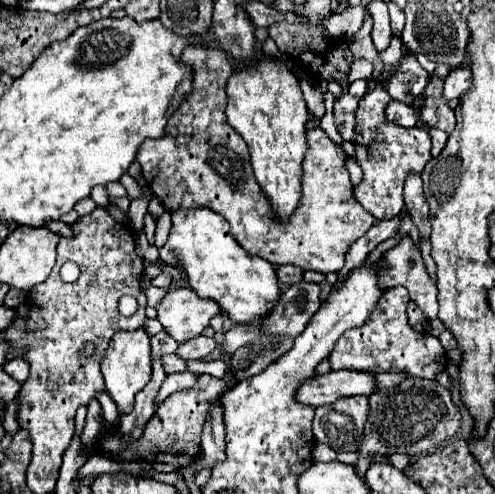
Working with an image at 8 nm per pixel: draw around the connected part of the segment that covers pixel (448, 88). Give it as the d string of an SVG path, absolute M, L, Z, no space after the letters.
M453 68L449 76L445 78L445 90L443 96L447 100L457 100L461 94L465 94L471 86L471 68Z

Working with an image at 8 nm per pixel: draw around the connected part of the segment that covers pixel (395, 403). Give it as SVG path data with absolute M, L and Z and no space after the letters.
M409 376L399 386L375 390L375 394L369 396L369 416L363 428L363 438L359 442L359 460L353 466L355 470L359 470L359 476L365 478L365 472L371 466L373 456L377 454L389 456L399 452L419 456L429 450L435 450L457 432L459 422L461 414L451 402L449 390L433 380Z

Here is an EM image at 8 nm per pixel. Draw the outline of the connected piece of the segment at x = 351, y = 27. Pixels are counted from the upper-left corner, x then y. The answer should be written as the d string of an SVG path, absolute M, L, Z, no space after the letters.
M347 6L341 14L331 14L323 26L329 32L331 38L339 38L339 40L349 40L353 38L353 34L357 34L357 30L363 26L365 16L369 14L367 8L361 6Z

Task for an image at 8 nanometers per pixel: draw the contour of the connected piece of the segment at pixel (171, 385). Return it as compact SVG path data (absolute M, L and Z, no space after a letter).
M185 370L183 374L167 374L167 378L165 378L165 382L163 382L163 386L159 388L159 394L157 394L157 398L155 398L155 410L157 410L159 404L161 404L165 398L169 398L173 392L187 390L187 388L191 388L195 382L197 382L197 376L191 374L191 372L187 372L187 370Z

